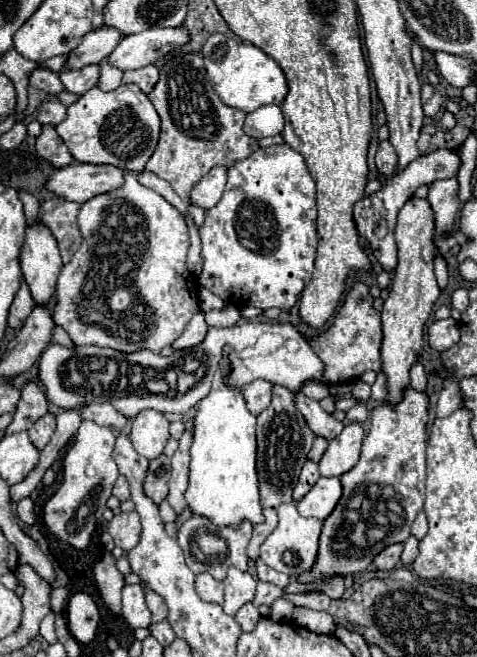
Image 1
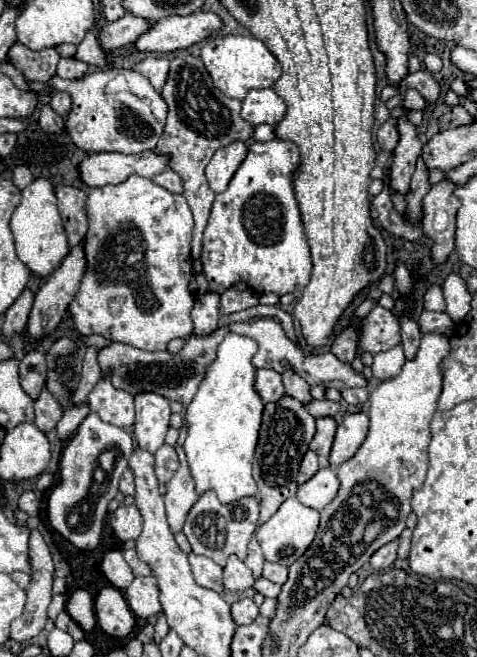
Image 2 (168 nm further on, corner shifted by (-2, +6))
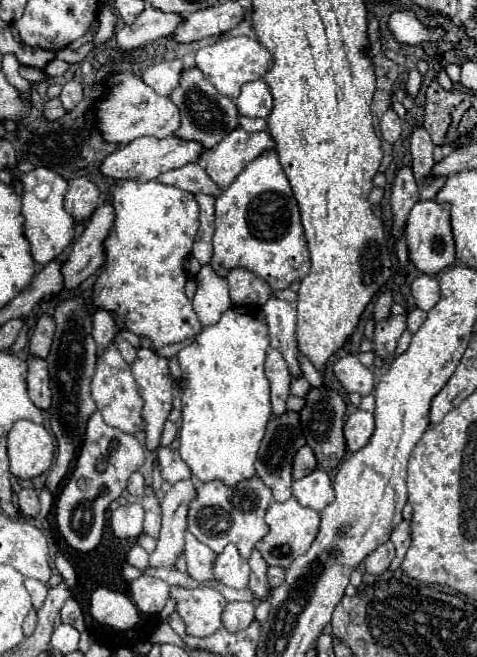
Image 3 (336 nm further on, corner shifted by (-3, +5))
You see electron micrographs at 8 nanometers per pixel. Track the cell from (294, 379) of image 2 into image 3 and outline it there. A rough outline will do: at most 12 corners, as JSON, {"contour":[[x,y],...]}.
{"contour":[[276,297],[262,309],[270,347],[282,353],[290,375],[296,359],[296,309]]}

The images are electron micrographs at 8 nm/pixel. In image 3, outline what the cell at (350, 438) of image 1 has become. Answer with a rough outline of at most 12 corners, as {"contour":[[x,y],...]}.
{"contour":[[354,411],[344,423],[346,451],[360,451],[374,431],[368,411]]}

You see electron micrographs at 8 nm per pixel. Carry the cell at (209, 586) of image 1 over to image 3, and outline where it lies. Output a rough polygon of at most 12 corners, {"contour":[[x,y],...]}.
{"contour":[[186,531],[188,575],[200,583],[214,579],[216,553]]}

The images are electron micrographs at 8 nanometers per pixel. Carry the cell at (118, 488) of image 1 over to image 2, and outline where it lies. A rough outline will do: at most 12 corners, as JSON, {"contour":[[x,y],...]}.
{"contour":[[131,470],[121,476],[119,490],[125,496],[135,494]]}

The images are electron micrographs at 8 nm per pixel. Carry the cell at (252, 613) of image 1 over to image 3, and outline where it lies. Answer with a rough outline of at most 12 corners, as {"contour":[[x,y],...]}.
{"contour":[[228,603],[222,613],[228,631],[246,629],[254,621],[252,603]]}

